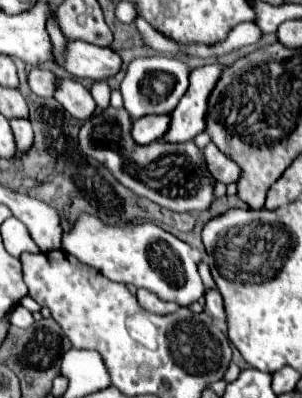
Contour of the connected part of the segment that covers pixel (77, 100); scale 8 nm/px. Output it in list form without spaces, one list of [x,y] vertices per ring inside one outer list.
[[[59,79],[53,97],[75,119],[89,119],[95,113],[95,107],[97,107],[91,93],[75,79]]]

